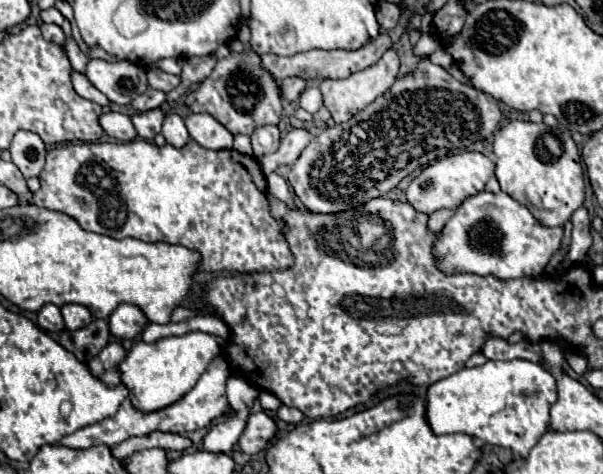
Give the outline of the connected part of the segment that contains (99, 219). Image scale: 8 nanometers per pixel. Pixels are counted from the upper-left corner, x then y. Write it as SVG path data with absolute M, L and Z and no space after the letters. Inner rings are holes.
M146 140L64 144L48 152L40 184L40 190L32 194L36 206L64 212L88 232L112 238L132 236L144 242L168 242L198 250L202 254L202 272L276 272L294 264L294 256L284 238L286 224L270 212L266 178L258 160L236 150L208 150L194 140L180 150L170 144L156 146Z

